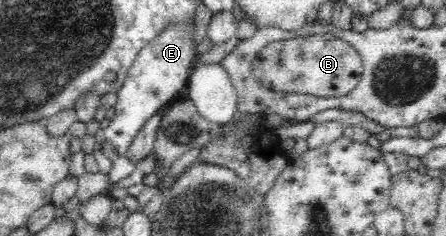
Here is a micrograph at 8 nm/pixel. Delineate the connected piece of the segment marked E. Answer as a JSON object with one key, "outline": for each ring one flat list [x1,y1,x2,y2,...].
{"outline":[[190,20,186,27,171,25,163,29,146,47,143,47,131,69,128,71,125,83,117,90,117,101,114,106,115,115,106,128,99,129,94,137,96,145,92,155,96,158,99,170,107,174,113,166,102,151,103,142,111,142,118,156,126,156,141,127,151,116,164,108,171,100,177,97,177,92,186,86,189,74,192,71,196,58,195,52,195,20]]}

